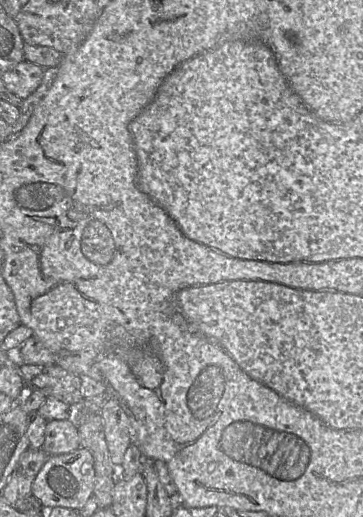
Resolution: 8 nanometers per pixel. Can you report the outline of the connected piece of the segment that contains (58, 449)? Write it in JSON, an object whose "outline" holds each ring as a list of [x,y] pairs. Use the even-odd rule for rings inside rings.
{"outline":[[[51,420],[47,422],[42,449],[48,456],[67,454],[79,447],[80,438],[75,420]]]}

